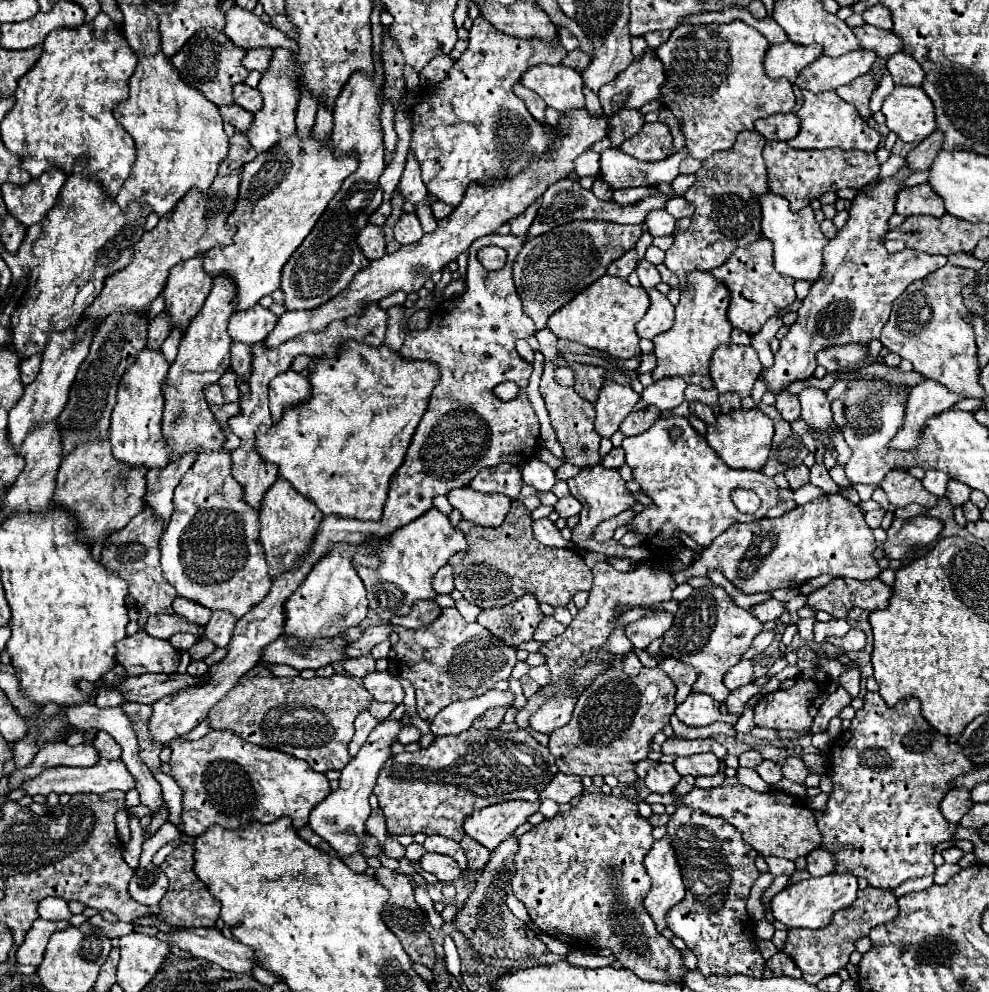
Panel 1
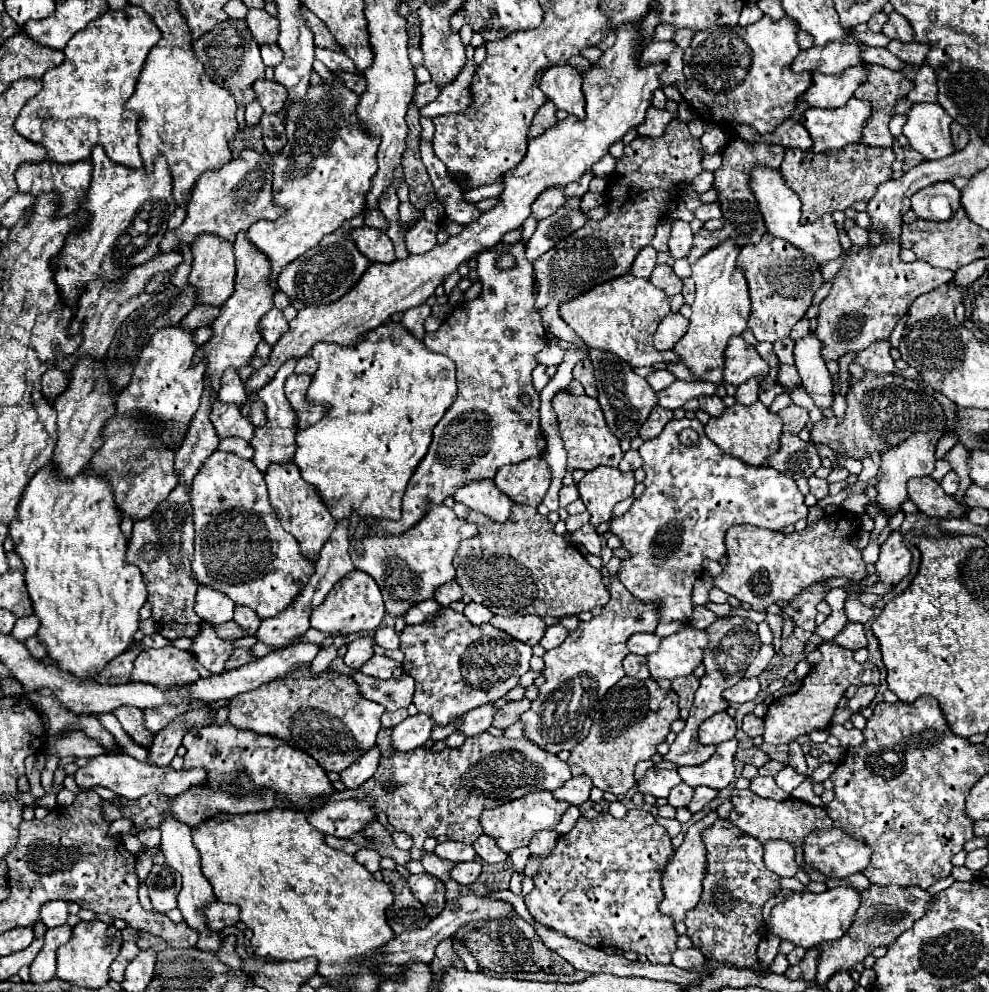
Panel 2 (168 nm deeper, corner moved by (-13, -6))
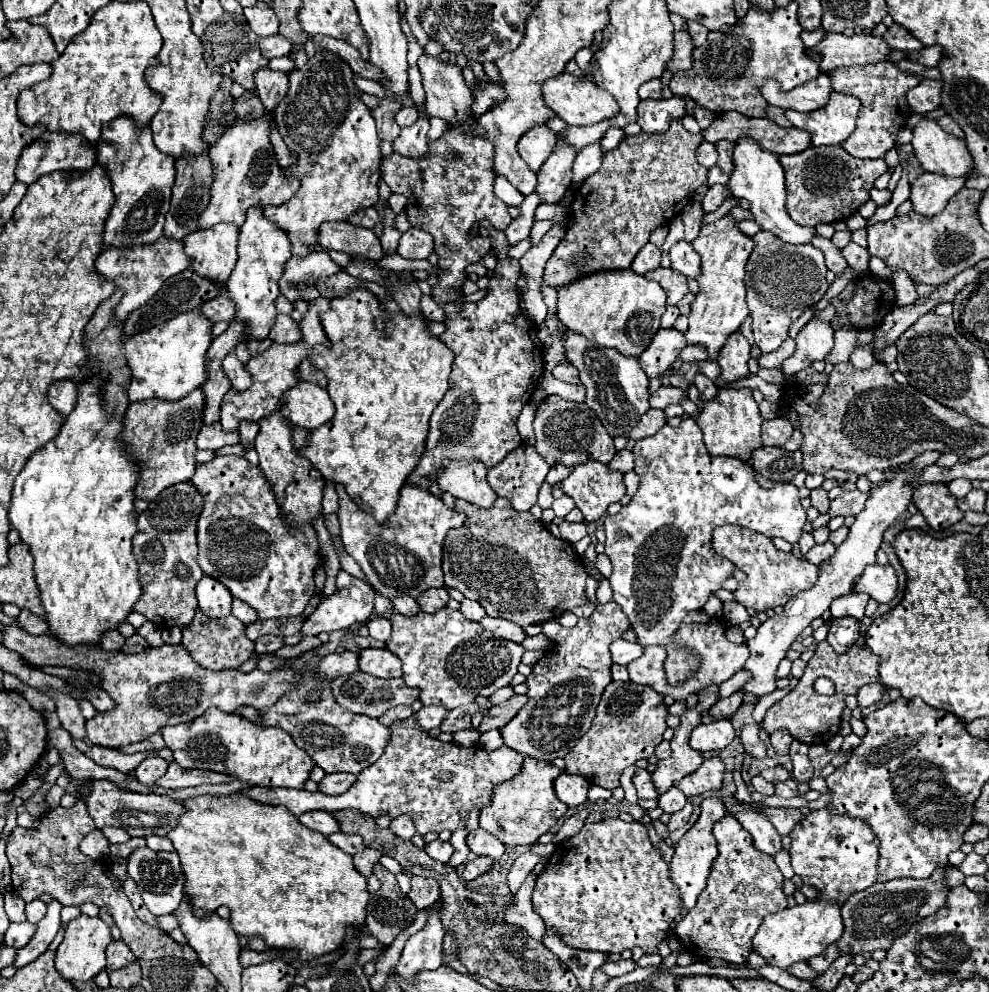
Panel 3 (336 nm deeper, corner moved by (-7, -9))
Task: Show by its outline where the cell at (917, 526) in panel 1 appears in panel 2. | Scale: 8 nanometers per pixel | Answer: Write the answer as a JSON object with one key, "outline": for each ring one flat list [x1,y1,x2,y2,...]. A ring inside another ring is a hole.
{"outline":[[901,528,893,530,893,534,887,538,887,542,881,546,881,554,879,560,875,562,877,574,881,576,879,584,867,588,873,594,887,594,903,576,909,574,909,566,911,566,911,552,905,544,903,532]]}

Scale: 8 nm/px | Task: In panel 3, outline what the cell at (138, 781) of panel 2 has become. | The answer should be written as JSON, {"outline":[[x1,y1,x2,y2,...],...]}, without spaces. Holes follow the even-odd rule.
{"outline":[[171,761,167,773,163,775,163,779,157,781,157,785,165,789,181,789,181,787,195,787,203,783,229,783,233,779,235,777,229,777,225,773,215,773,215,771,201,771,201,769,187,771,179,767,175,761]]}

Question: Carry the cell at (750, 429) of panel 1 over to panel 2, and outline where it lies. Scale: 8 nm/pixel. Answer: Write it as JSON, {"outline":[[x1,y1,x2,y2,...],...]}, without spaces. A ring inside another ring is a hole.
{"outline":[[759,400,751,406,733,404,719,418,711,418,705,426,705,432,721,450,725,450,725,454,731,454,743,460,745,464,749,462,751,466,757,466,757,468,765,466,765,460,773,452,777,452,777,444,783,434,781,418,777,414,771,414]]}

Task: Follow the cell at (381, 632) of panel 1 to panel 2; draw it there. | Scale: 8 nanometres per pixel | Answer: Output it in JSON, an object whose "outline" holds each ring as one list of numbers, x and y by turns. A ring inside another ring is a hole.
{"outline":[[359,638,347,644,347,654,343,658,345,664,351,668,359,668,361,664,365,664,375,654,373,644,375,644,375,638]]}

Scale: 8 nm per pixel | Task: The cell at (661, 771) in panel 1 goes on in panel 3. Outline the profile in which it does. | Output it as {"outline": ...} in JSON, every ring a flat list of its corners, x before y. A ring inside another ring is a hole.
{"outline":[[637,769,633,775,633,785,637,789,639,799,657,799,659,793,651,781,651,773,647,769]]}

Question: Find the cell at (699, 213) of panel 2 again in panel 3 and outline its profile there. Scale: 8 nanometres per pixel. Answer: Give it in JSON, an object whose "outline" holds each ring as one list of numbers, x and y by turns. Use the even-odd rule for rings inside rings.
{"outline":[[713,185,713,187,709,187,709,191,707,191,705,199,703,199,705,213,715,211,727,197,731,197,731,189,727,185]]}

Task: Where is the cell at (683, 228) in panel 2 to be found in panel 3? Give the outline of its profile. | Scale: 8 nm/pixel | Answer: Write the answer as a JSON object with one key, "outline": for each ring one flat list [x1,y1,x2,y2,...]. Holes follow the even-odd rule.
{"outline":[[679,241,677,245,671,247,671,267,677,269,679,273,683,273,685,277,697,279,699,275,699,253,695,253,695,249,691,247,691,243,687,241]]}

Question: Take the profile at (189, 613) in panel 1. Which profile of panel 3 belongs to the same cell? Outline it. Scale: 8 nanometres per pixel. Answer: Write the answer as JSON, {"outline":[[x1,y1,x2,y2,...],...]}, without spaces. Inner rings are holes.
{"outline":[[203,575,203,579,197,583,197,599,201,611,209,617,221,619,231,613,233,595,217,579,211,579,211,575]]}

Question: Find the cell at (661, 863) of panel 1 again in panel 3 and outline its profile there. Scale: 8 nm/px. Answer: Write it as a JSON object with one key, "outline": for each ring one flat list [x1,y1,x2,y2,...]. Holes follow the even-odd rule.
{"outline":[[709,797,709,799,703,799,701,803,701,815,697,819,697,823,679,839,677,847,675,847,675,855,673,855,673,861,669,865,669,871,671,871,671,879,673,883,679,887,681,891,681,899,683,899,683,909,691,909,695,907,697,903,697,897,701,895,701,891,705,889,705,881,709,877,709,871,711,871,711,865,717,857,717,841,713,837,713,825,715,821,719,821,723,815,727,813,725,805,721,799,717,797]]}

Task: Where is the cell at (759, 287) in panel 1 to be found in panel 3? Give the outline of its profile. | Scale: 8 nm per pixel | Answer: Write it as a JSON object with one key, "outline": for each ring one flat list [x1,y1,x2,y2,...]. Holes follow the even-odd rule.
{"outline":[[759,231,755,237,755,249,747,261,745,287,747,305,753,319,755,345,763,351,777,351,779,345,789,337,789,325,807,309,817,305,825,295,829,283,825,279,827,267,823,253,813,245,789,245,779,241,769,231]]}

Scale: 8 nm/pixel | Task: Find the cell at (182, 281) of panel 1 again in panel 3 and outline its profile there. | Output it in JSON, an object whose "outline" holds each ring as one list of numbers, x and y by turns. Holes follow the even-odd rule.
{"outline":[[217,223,209,229,197,229,183,239,185,253,193,261,191,269,201,277,225,283,237,261,239,227,235,223]]}

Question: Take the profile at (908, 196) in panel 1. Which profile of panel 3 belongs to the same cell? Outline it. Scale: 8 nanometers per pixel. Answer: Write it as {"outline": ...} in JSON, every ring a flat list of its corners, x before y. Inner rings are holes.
{"outline":[[921,173,911,185,913,211,933,217,945,209,949,199,965,185,965,179,941,177,937,173]]}

